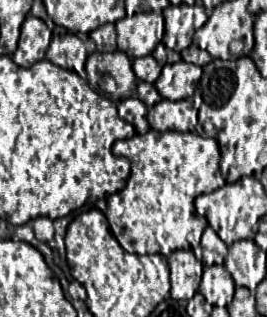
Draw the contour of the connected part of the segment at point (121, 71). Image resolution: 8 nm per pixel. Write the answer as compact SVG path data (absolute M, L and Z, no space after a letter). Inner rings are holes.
M94 51L86 59L86 71L88 71L88 83L92 89L98 87L98 81L102 75L112 75L118 83L118 91L112 97L118 101L134 97L134 89L136 89L138 81L136 81L132 63L126 57L126 53L122 53L122 51L114 51L114 53Z

